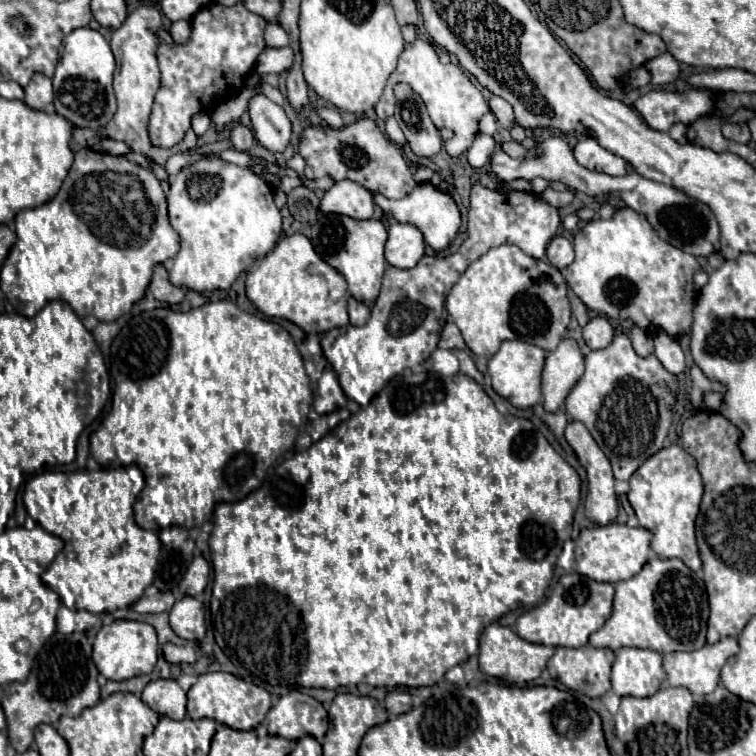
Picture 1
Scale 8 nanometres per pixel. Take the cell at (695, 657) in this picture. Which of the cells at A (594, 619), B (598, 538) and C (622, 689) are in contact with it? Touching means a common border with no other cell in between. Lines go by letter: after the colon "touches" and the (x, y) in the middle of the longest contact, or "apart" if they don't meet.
A: apart
B: apart
C: touches (662, 662)

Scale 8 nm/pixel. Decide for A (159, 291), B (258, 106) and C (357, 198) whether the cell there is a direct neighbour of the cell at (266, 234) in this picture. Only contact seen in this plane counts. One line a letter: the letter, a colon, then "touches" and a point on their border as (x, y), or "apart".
A: touches (176, 285)
B: apart
C: apart

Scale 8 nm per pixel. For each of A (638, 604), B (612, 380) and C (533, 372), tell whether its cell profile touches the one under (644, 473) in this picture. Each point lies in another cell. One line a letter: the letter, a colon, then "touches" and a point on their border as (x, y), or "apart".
A: touches (679, 559)
B: touches (647, 459)
C: apart

